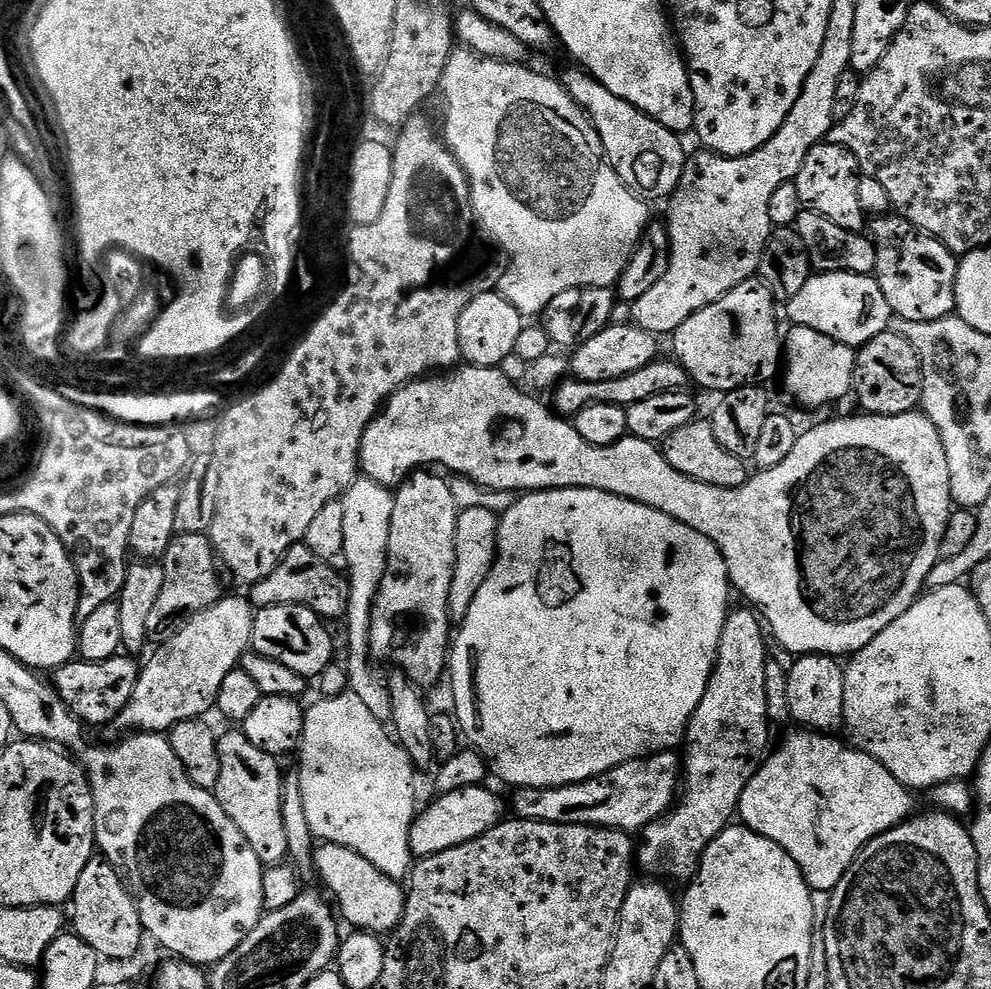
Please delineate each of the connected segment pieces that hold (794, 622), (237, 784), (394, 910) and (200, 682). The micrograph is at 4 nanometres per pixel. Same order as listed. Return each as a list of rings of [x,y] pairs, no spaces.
[[[460,366],[455,370],[445,371],[443,374],[429,374],[419,380],[413,380],[410,384],[405,384],[403,388],[399,388],[386,403],[381,407],[380,411],[377,412],[376,416],[368,423],[368,429],[364,432],[364,437],[360,443],[360,466],[363,475],[370,480],[376,480],[378,483],[384,485],[385,488],[395,489],[397,486],[403,485],[404,481],[408,479],[409,475],[417,470],[423,469],[425,466],[436,466],[432,464],[441,464],[444,468],[449,468],[449,473],[457,476],[465,476],[470,478],[478,486],[483,488],[489,488],[492,492],[510,492],[513,494],[524,494],[529,490],[547,490],[550,488],[589,488],[590,490],[602,490],[606,494],[614,494],[618,498],[626,498],[627,500],[633,500],[638,502],[642,506],[650,506],[650,510],[658,510],[662,514],[666,514],[670,518],[674,518],[678,522],[682,522],[686,526],[690,526],[690,530],[698,530],[698,534],[702,534],[706,538],[710,538],[710,542],[714,542],[714,546],[718,546],[718,550],[722,554],[722,558],[726,562],[728,567],[728,579],[737,593],[741,592],[745,596],[747,603],[751,605],[753,609],[759,610],[762,613],[763,619],[766,621],[767,627],[776,635],[776,640],[785,648],[788,652],[793,652],[793,657],[799,658],[801,656],[811,656],[813,654],[817,656],[834,656],[837,658],[847,657],[849,654],[855,654],[860,652],[867,644],[874,642],[874,638],[878,638],[878,634],[882,634],[882,630],[886,630],[886,626],[890,626],[890,622],[894,622],[898,618],[902,618],[902,614],[906,614],[906,610],[910,610],[910,606],[913,602],[920,599],[922,593],[925,591],[928,575],[934,566],[942,559],[942,553],[940,547],[942,546],[942,538],[944,537],[944,531],[946,530],[946,522],[953,514],[954,505],[952,502],[952,495],[950,494],[950,466],[948,465],[948,459],[946,458],[946,450],[942,444],[942,438],[932,419],[929,416],[925,416],[923,411],[917,410],[915,412],[907,412],[906,414],[898,414],[897,416],[873,416],[871,414],[859,414],[860,416],[844,416],[841,420],[828,420],[825,424],[816,424],[812,429],[801,431],[798,442],[794,442],[794,450],[790,450],[790,454],[786,457],[783,462],[778,462],[778,466],[773,468],[766,468],[757,471],[755,474],[749,475],[748,480],[737,488],[723,488],[722,486],[710,486],[706,482],[698,482],[698,478],[686,478],[686,474],[678,474],[678,470],[674,470],[674,466],[670,466],[670,462],[666,462],[663,451],[653,441],[643,440],[637,436],[631,434],[625,434],[621,440],[614,442],[613,444],[607,444],[606,446],[598,446],[597,444],[591,444],[586,442],[586,438],[582,438],[582,434],[578,434],[575,423],[569,422],[565,417],[557,414],[551,407],[548,408],[540,400],[535,400],[532,396],[527,396],[523,392],[519,383],[513,382],[510,378],[506,378],[500,373],[499,368],[478,368],[475,366]]]
[[[242,730],[220,732],[218,746],[218,782],[214,789],[216,801],[230,814],[234,826],[242,830],[246,842],[265,864],[285,863],[288,856],[286,846],[286,826],[282,822],[282,794],[284,793],[285,773],[280,773],[281,761],[258,750]]]
[[[325,843],[317,847],[315,858],[319,883],[324,883],[332,891],[331,899],[338,905],[339,915],[343,919],[345,916],[353,924],[353,929],[377,934],[395,932],[404,917],[406,892],[397,881],[386,875],[379,863],[362,858],[362,854],[346,846]]]
[[[225,595],[214,606],[210,606],[206,610],[202,610],[202,614],[198,614],[191,622],[187,624],[182,630],[178,630],[172,637],[165,642],[165,644],[159,645],[155,649],[156,653],[149,658],[148,661],[143,661],[140,677],[138,678],[138,686],[134,686],[134,694],[130,694],[130,702],[126,706],[126,710],[122,710],[122,714],[118,714],[118,718],[115,720],[115,727],[129,728],[127,731],[132,734],[142,732],[155,732],[157,734],[167,733],[176,724],[181,724],[187,720],[198,720],[207,717],[207,712],[210,713],[216,707],[216,699],[218,698],[218,690],[222,690],[222,681],[226,678],[226,674],[233,672],[237,666],[243,661],[244,653],[249,651],[252,646],[252,635],[254,634],[254,618],[256,617],[257,609],[254,607],[251,599],[245,598],[244,600],[240,596],[228,596]]]

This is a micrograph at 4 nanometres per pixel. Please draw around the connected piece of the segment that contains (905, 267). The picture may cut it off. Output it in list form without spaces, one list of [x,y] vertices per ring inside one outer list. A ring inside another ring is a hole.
[[[898,215],[880,216],[870,224],[870,239],[876,245],[875,277],[890,302],[893,313],[910,322],[934,322],[956,312],[956,275],[960,260],[938,238],[915,228]]]

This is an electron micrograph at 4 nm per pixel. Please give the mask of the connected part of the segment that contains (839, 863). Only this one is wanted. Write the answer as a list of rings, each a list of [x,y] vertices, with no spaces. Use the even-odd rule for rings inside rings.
[[[795,731],[781,742],[777,752],[775,749],[765,759],[754,778],[750,778],[746,790],[742,790],[738,816],[744,819],[741,820],[743,827],[766,837],[794,858],[813,893],[828,894],[838,886],[838,882],[842,882],[846,870],[850,870],[858,854],[871,840],[897,828],[913,815],[913,793],[898,782],[898,778],[894,778],[878,758],[866,754],[861,748],[848,742],[843,744],[832,734]]]

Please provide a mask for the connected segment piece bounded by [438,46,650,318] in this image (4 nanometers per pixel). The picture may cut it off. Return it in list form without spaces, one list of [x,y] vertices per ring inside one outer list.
[[[460,46],[453,50],[446,62],[438,96],[439,99],[444,99],[442,139],[448,145],[448,149],[456,155],[456,161],[464,167],[464,173],[468,176],[468,185],[472,191],[472,209],[476,211],[479,227],[485,228],[500,243],[501,250],[508,255],[509,282],[521,284],[521,288],[510,296],[512,305],[520,311],[520,315],[525,318],[539,317],[546,310],[546,306],[550,306],[550,302],[558,298],[558,294],[562,294],[562,290],[590,286],[612,288],[619,281],[624,267],[628,265],[634,249],[650,223],[647,208],[649,205],[636,193],[631,192],[622,182],[622,178],[618,178],[618,174],[604,156],[604,147],[594,126],[588,120],[588,115],[564,89],[563,83],[559,79],[551,80],[540,72],[531,72],[524,64],[508,64],[504,60],[477,54],[471,48]]]

